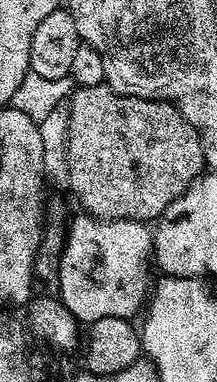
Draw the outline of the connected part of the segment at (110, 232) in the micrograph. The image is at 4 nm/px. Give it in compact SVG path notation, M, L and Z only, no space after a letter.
M87 217L76 218L67 227L64 253L60 255L58 297L84 324L103 318L131 319L132 314L141 313L150 290L148 262L150 266L152 230L143 222L110 222Z

